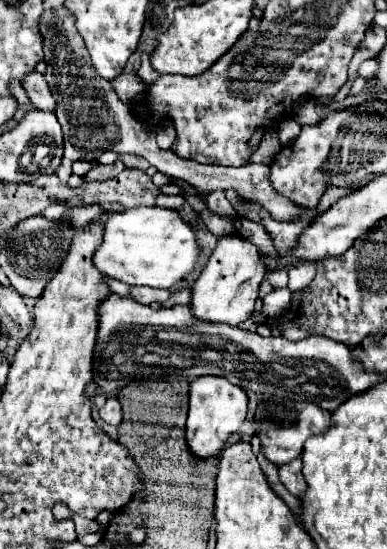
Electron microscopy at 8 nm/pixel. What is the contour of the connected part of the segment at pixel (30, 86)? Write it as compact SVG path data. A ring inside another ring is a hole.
M30 72L24 80L22 80L22 88L26 90L26 96L30 98L30 102L40 108L40 110L52 110L54 106L54 98L52 92L48 90L46 78L38 72Z

